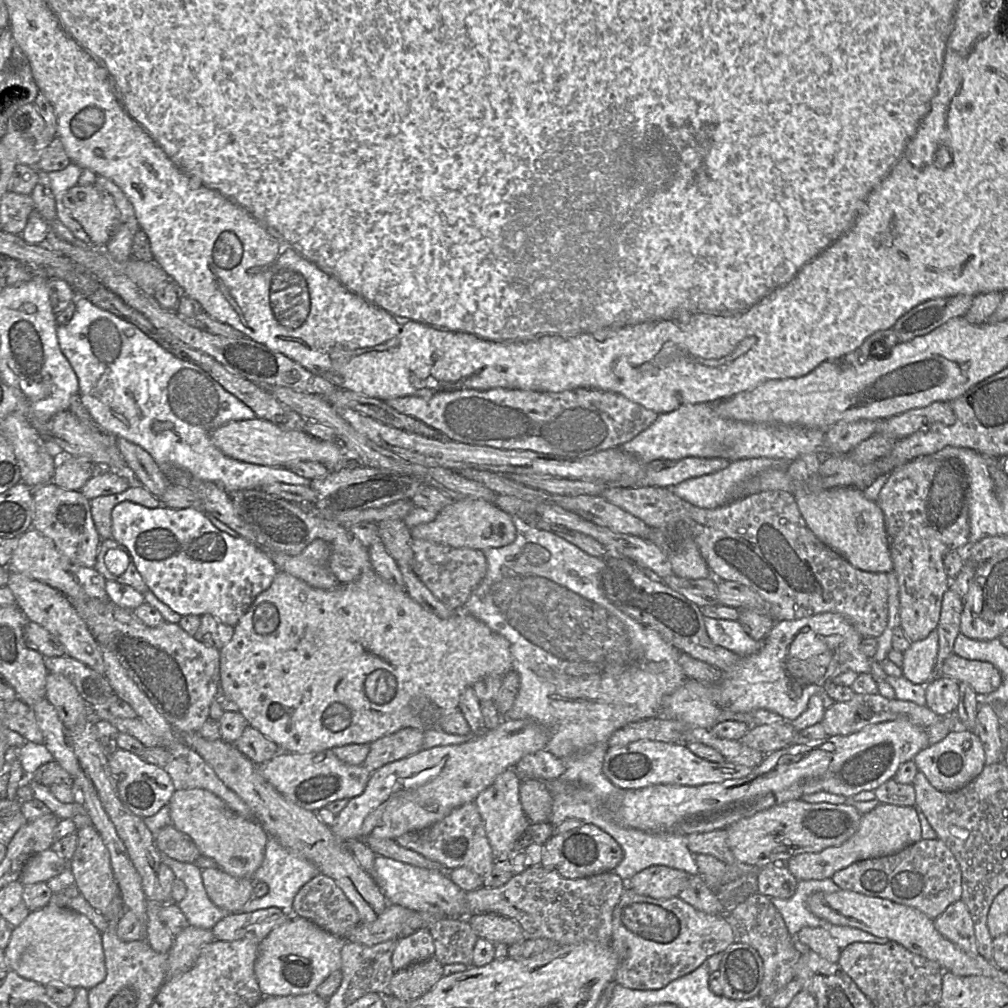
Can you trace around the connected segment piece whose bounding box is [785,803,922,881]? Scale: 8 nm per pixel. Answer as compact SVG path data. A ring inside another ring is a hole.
M879 803L875 809L862 816L858 830L847 841L817 853L797 855L789 859L785 866L798 881L824 880L855 862L895 854L921 839L917 807Z

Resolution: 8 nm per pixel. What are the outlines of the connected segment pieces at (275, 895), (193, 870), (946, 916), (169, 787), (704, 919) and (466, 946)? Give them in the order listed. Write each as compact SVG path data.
M269 838L265 847L262 864L251 878L253 883L266 883L268 892L261 897L250 899L242 907L240 912L253 912L258 909L276 907L284 914L294 916L293 900L295 895L304 884L318 874L320 874L320 872L312 862L293 854L284 848L277 840Z
M164 855L162 863L168 865L175 878L182 880L186 885L186 895L177 905L189 925L211 929L218 921L231 914L210 900L203 885L202 870L195 863L179 862Z
M962 900L951 904L933 920L936 930L965 953L978 955L974 925L970 913Z
M117 749L108 757L109 770L116 780L118 796L135 815L145 819L156 814L170 802L175 788L164 768L146 762L143 758L123 749Z
M625 888L612 915L612 947L619 957L614 981L633 990L658 990L694 971L712 955L725 952L734 942L726 915L705 914L678 896L654 899Z
M444 917L430 928L434 956L443 965L459 963L472 966L474 946L479 939L468 918Z

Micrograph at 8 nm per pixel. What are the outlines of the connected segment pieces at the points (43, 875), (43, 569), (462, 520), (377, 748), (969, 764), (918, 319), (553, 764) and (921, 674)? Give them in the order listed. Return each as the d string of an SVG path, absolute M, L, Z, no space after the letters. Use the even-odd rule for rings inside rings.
M48 848L32 856L24 865L19 881L24 885L47 882L68 867L61 855Z
M33 528L19 536L7 569L9 572L16 572L47 584L60 591L69 600L109 599L105 591L107 580L99 572L94 568L71 563L59 552L53 541Z
M467 497L453 501L441 509L433 521L414 526L410 529L410 533L414 540L426 540L453 548L483 551L512 543L517 536L517 529L512 516L493 502Z
M403 728L370 744L370 750L362 765L374 772L391 762L409 757L423 749L424 732L415 728Z
M953 731L940 742L931 745L913 758L918 771L941 792L953 792L972 782L985 767L985 751L979 737L972 731Z
M959 294L927 300L902 315L893 329L899 342L926 335L950 319L964 316L975 296Z
M546 749L525 755L515 769L521 776L541 781L560 779L566 771L565 761L555 757Z
M934 630L903 652L902 676L913 684L926 685L935 677L937 653L938 634Z

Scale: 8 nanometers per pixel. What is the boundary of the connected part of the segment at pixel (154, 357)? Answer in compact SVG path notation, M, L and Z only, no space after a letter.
M76 295L74 299L76 304L75 312L68 323L57 327L57 337L61 351L71 364L79 383L78 398L87 409L93 420L108 434L115 437L121 437L129 442L138 445L145 450L157 463L159 468L163 471L167 467L173 466L188 472L192 477L205 482L213 482L222 487L227 493L246 489L259 489L263 485L272 483L284 483L290 485L309 485L310 480L299 476L285 467L273 467L257 465L247 462L241 462L224 455L212 442L211 433L215 429L223 426L230 421L241 421L254 419L255 413L243 402L241 402L234 395L226 391L209 373L199 366L174 356L170 352L162 348L153 339L143 333L138 327L130 322L127 322L120 317L103 310L92 304L86 297Z

